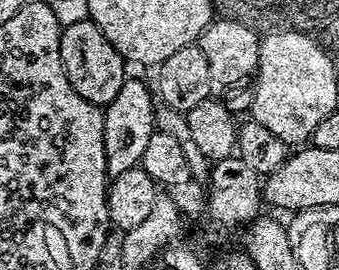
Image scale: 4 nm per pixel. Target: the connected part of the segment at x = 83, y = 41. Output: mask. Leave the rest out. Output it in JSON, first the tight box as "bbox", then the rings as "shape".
{"bbox":[60,17,126,109],"shape":[[[91,17],[83,18],[74,20],[69,27],[67,24],[61,30],[60,56],[64,72],[74,93],[78,93],[78,97],[86,97],[86,101],[103,109],[110,101],[114,101],[114,97],[118,97],[118,89],[122,89],[126,78],[126,72],[124,72],[126,60],[117,53],[114,45],[110,45],[106,33],[98,29],[98,25]]]}

